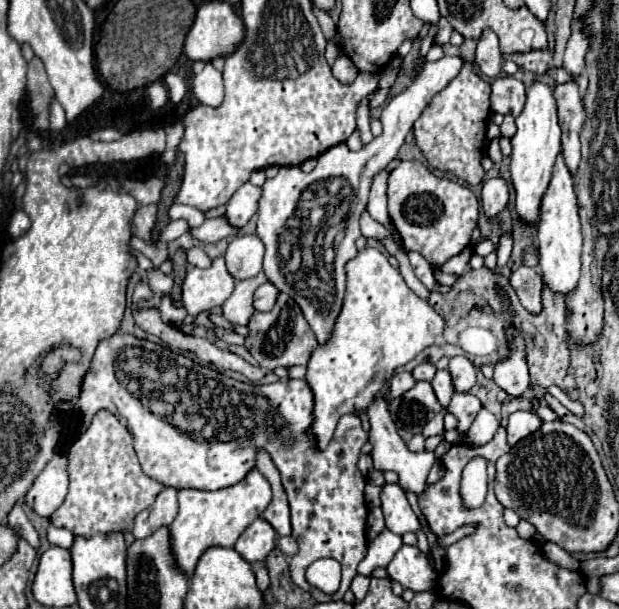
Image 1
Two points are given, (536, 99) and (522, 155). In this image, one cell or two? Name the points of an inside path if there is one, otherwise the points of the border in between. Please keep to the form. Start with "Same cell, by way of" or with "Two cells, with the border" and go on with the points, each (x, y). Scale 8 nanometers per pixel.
Same cell, by way of (537, 138)

